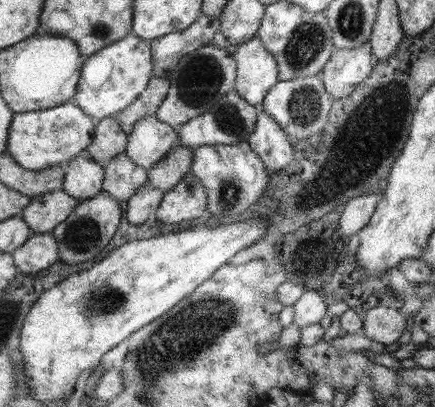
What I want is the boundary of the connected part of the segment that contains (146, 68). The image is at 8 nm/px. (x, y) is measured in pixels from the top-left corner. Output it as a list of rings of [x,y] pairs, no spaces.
[[[131,34],[111,47],[88,57],[83,68],[83,78],[81,79],[81,84],[79,84],[79,90],[74,101],[81,105],[87,113],[91,113],[91,116],[97,118],[99,122],[104,118],[113,115],[117,116],[125,108],[130,107],[150,87],[150,82],[154,79],[154,75],[152,42],[144,39],[142,36]]]

